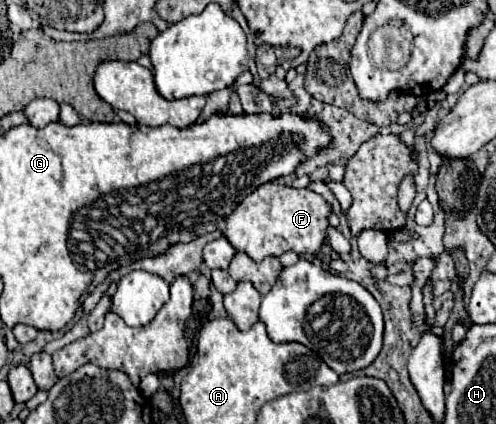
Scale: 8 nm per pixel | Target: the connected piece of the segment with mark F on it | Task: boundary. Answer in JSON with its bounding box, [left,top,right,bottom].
[222,183,330,261]

